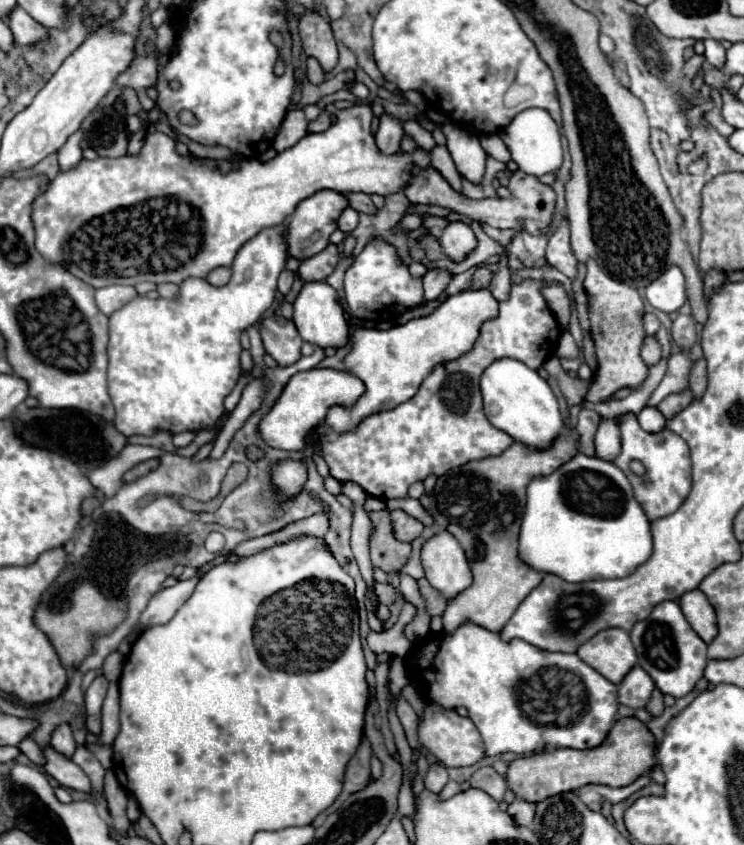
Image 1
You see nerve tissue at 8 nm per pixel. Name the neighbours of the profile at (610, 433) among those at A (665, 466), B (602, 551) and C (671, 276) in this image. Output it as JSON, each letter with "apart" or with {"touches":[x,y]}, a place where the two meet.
{"A":{"touches":[620,442]},"B":{"touches":[603,459]},"C":"apart"}

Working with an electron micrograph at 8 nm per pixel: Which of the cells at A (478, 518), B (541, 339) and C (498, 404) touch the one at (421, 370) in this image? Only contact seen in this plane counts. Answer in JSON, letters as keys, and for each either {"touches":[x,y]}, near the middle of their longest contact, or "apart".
{"A":"apart","B":{"touches":[419,385]},"C":"apart"}

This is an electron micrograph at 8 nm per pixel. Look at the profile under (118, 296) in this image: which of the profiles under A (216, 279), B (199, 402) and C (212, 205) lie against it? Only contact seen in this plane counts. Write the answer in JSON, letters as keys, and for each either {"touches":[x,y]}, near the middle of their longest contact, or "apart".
{"A":"apart","B":{"touches":[123,305]},"C":{"touches":[115,284]}}

